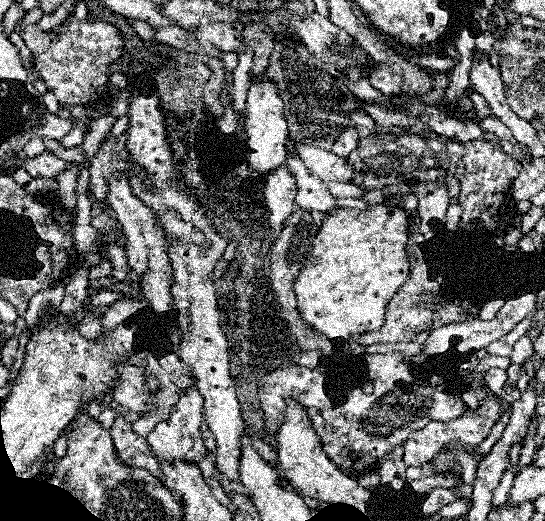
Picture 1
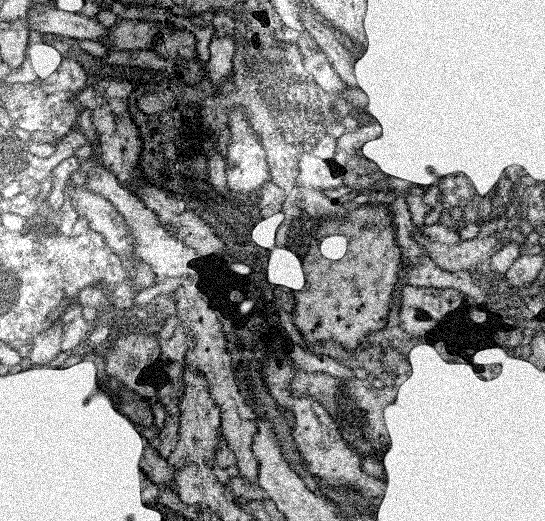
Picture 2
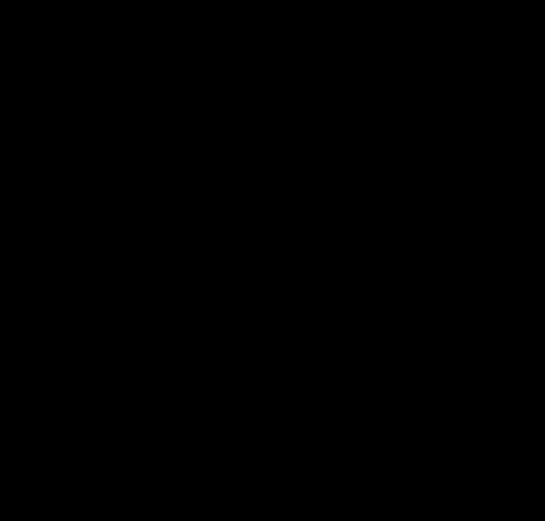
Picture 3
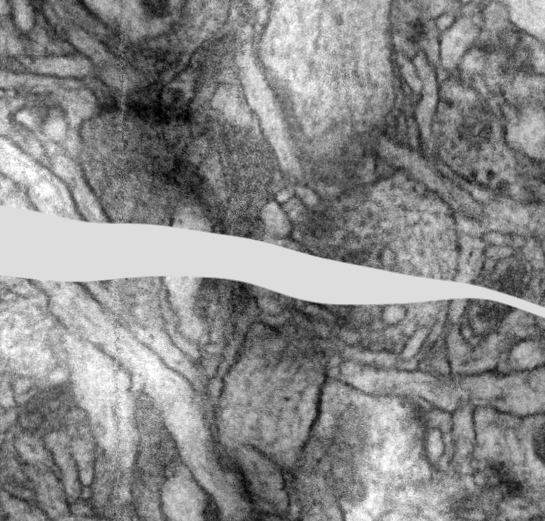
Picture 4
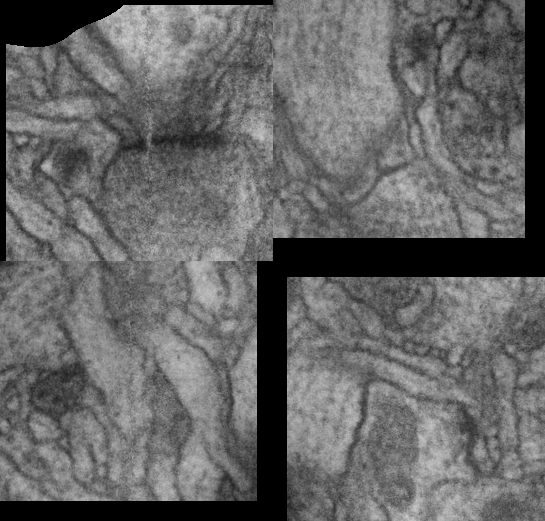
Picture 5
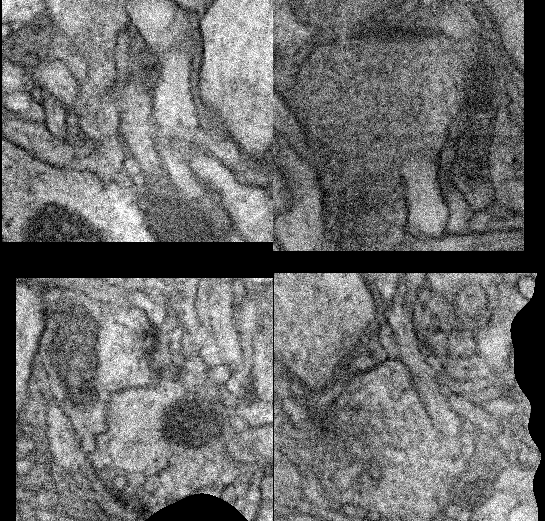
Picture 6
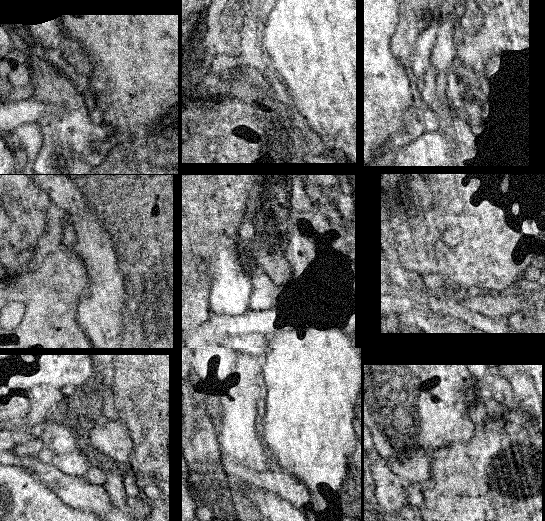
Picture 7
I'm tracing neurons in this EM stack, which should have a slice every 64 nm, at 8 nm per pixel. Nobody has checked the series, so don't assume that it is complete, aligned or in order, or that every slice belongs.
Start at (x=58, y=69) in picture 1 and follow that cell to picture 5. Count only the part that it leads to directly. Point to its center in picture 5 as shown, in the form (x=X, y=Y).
(x=24, y=164)

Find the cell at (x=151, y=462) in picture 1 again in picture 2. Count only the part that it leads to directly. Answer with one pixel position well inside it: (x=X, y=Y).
(x=158, y=471)

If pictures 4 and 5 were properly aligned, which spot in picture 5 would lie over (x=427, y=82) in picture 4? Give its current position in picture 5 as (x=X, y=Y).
(x=427, y=85)

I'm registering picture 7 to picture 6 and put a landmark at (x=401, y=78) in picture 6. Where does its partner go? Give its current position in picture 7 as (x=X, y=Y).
(x=196, y=146)

